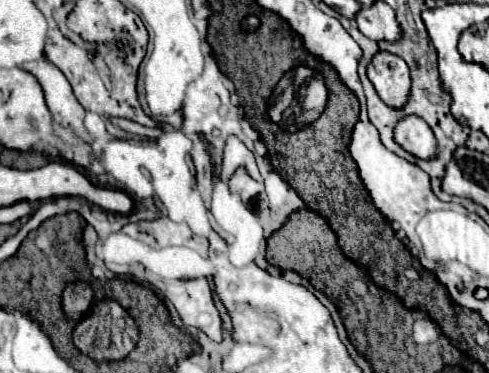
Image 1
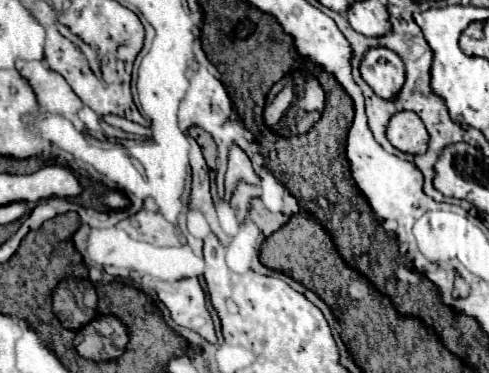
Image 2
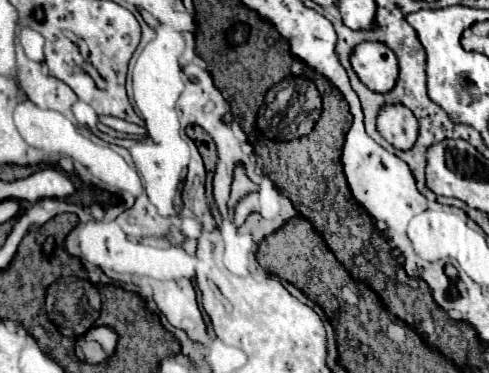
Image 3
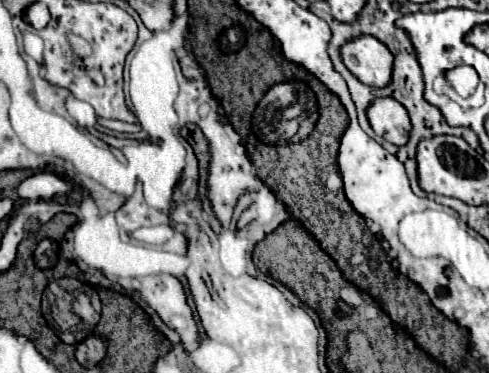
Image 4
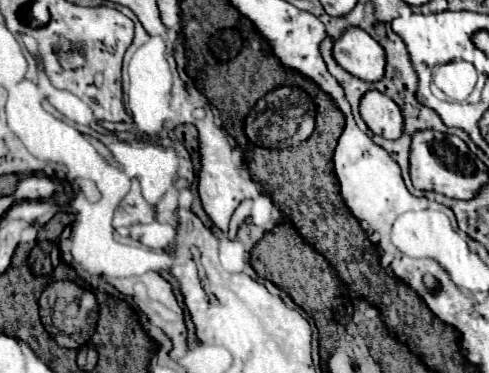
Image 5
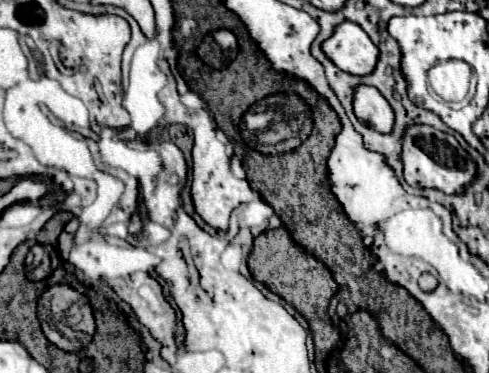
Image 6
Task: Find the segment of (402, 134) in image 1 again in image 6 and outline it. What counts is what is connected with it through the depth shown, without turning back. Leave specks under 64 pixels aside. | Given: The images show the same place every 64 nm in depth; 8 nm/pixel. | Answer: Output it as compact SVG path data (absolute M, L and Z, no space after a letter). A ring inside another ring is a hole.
M360 84L360 88L356 88L356 92L352 96L352 106L354 106L356 118L362 120L364 124L368 124L370 128L374 128L382 134L392 132L394 112L376 88Z

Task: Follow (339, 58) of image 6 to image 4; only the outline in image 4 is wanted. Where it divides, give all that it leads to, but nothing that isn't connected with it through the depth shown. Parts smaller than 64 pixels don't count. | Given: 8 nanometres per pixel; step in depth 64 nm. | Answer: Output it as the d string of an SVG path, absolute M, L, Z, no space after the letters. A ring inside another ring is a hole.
M360 34L340 48L344 66L368 86L386 86L392 76L392 54L372 36Z

